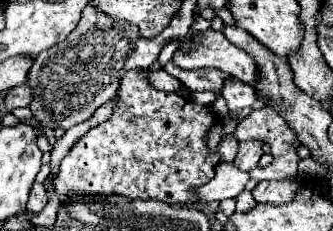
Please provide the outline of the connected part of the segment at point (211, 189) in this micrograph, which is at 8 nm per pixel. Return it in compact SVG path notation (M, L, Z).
M218 163L218 173L200 187L194 187L192 193L200 203L210 203L210 201L222 201L228 197L236 197L240 191L244 191L246 181L250 179L248 173L242 173L230 163Z

